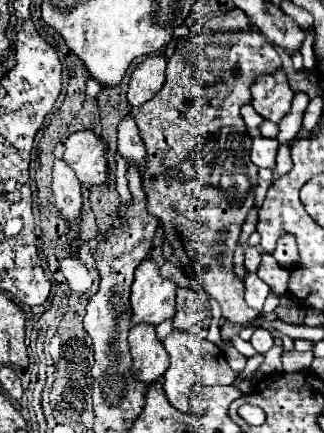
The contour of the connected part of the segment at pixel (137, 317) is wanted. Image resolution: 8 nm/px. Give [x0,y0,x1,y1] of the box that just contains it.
[130,261,176,327]

